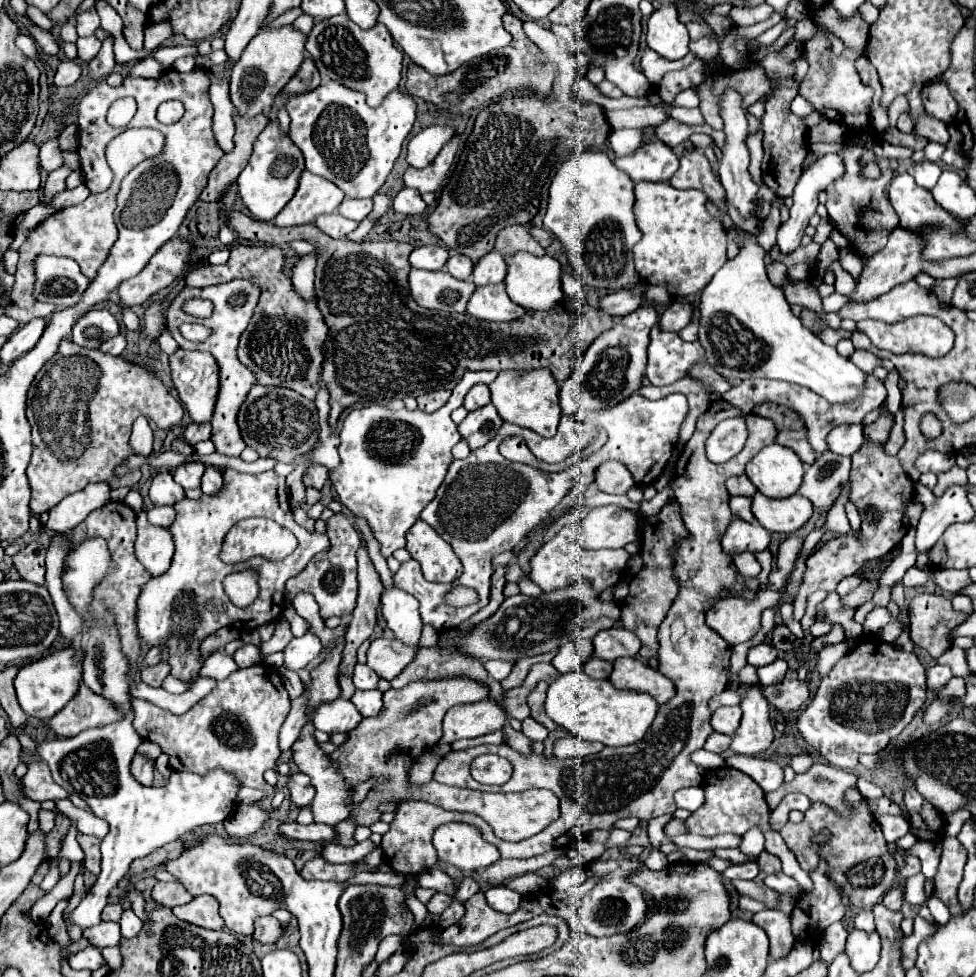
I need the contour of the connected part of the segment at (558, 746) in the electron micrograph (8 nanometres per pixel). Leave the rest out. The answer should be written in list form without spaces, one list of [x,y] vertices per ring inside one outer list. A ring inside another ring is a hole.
[[[566,734],[564,738],[558,738],[554,742],[554,756],[556,758],[582,758],[582,756],[596,754],[602,748],[604,748],[604,744],[584,742],[582,738],[578,738],[574,734]]]

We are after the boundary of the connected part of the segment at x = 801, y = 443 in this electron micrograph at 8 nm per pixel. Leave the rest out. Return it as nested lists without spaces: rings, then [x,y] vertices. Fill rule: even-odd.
[[[764,404],[756,410],[756,414],[770,418],[776,424],[776,430],[778,430],[776,444],[782,444],[782,446],[794,450],[804,464],[814,464],[816,454],[806,440],[806,430],[804,430],[800,418],[792,410],[786,410],[784,406]]]

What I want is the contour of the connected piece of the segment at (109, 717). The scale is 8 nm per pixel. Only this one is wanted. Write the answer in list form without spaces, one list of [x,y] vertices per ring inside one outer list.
[[[80,684],[74,700],[50,718],[46,726],[58,738],[68,738],[84,732],[86,728],[102,728],[114,720],[122,720],[122,712],[118,712],[118,708],[114,708],[104,696],[96,696],[90,688],[86,688],[86,684]]]

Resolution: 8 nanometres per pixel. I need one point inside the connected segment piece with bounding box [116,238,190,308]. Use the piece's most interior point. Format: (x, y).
(166, 265)

